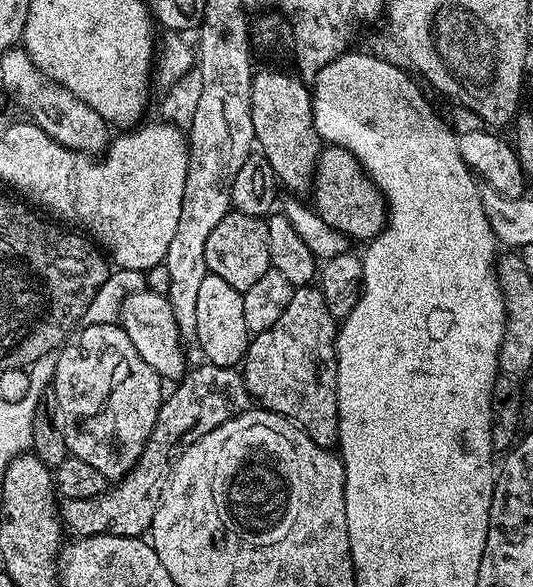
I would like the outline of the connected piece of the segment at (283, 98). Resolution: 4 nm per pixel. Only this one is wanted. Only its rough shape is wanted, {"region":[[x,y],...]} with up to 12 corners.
{"region":[[258,70],[257,149],[291,195],[309,195],[324,149],[311,87]]}

